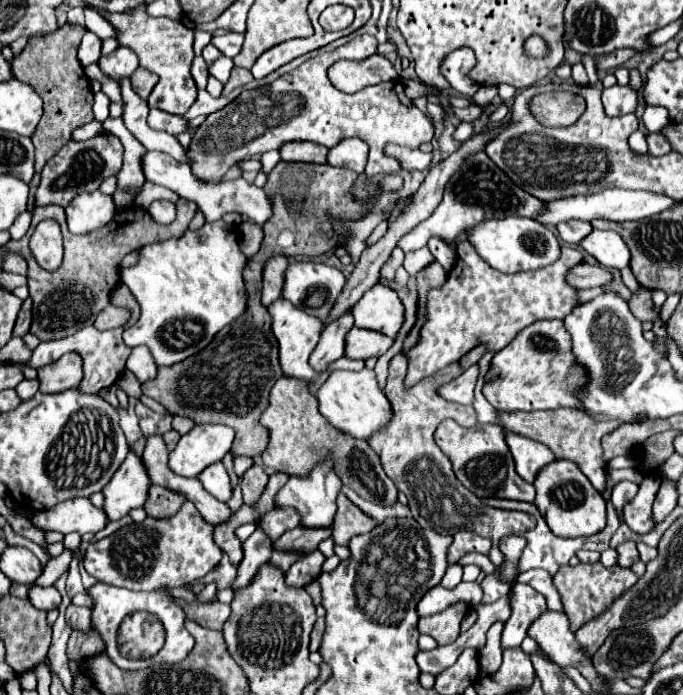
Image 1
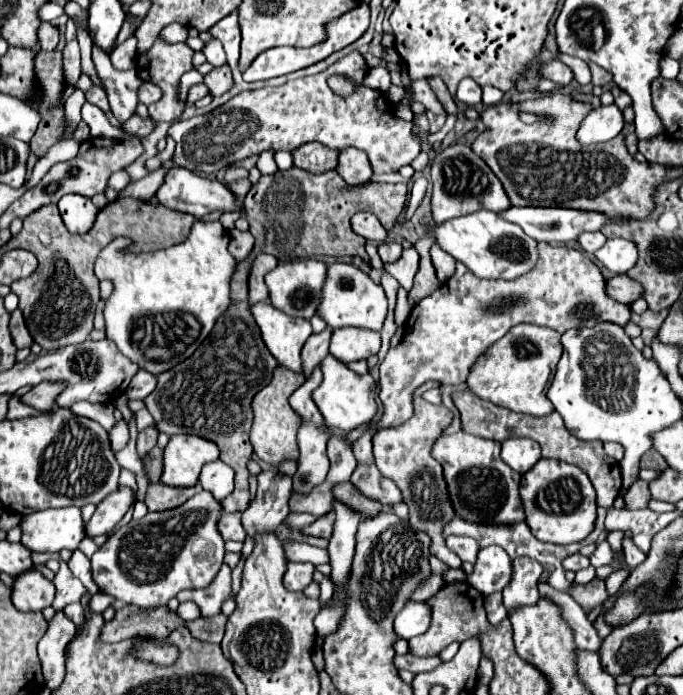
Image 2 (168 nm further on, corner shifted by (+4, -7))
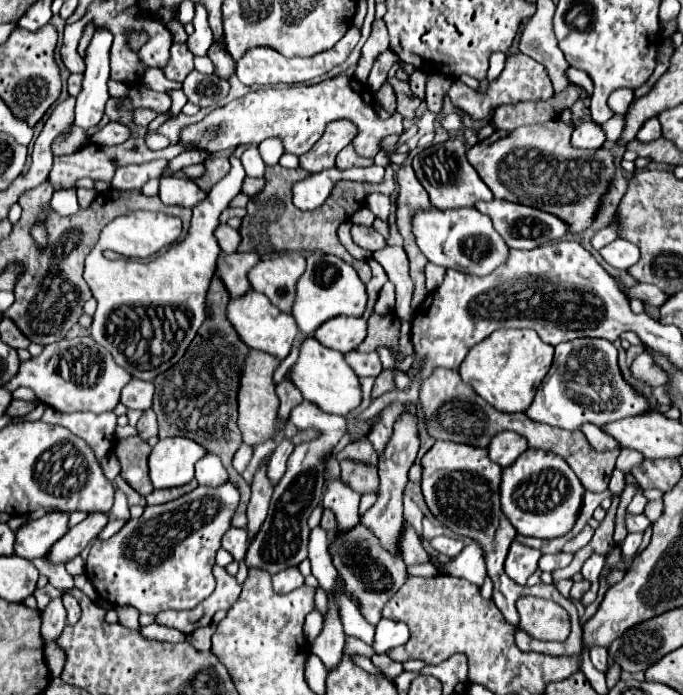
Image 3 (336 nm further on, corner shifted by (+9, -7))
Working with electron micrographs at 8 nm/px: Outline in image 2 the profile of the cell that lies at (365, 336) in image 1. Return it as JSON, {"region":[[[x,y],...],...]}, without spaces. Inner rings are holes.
{"region":[[[339,328],[331,338],[331,354],[349,364],[355,360],[367,360],[381,348],[381,336],[363,328]]]}

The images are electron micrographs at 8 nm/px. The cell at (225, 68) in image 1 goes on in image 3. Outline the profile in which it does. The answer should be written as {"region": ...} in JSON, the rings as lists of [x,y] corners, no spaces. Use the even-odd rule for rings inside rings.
{"region":[[[200,2],[194,4],[194,34],[188,38],[188,48],[194,56],[206,56],[208,48],[214,44],[212,40],[212,30],[208,26],[208,12],[206,12],[206,6],[202,6]]]}

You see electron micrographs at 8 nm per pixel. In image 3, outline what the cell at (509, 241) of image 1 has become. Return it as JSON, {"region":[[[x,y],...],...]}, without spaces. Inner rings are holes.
{"region":[[[474,208],[416,210],[416,214],[412,216],[412,234],[422,254],[432,264],[438,264],[442,268],[454,268],[466,274],[486,276],[508,258],[508,246],[504,244],[502,236],[492,228],[490,218]]]}

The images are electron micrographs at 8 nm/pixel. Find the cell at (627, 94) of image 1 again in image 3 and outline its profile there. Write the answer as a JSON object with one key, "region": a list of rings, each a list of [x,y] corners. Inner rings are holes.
{"region":[[[584,120],[580,124],[576,124],[576,130],[572,134],[572,146],[574,148],[584,148],[584,150],[596,150],[604,144],[604,132],[600,130],[600,126],[592,120]]]}

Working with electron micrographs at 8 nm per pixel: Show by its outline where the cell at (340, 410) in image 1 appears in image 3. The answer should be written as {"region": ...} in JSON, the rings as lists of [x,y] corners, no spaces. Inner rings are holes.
{"region":[[[308,336],[302,340],[298,360],[292,364],[290,370],[292,370],[290,380],[300,390],[304,400],[316,404],[320,410],[328,414],[346,416],[360,404],[360,398],[362,398],[360,382],[358,382],[358,376],[346,364],[344,354],[322,346],[314,336]]]}

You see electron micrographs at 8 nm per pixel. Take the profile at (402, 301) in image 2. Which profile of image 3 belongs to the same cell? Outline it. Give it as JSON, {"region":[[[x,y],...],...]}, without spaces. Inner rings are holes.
{"region":[[[386,282],[386,284],[382,286],[374,310],[376,310],[378,314],[386,314],[386,312],[394,310],[394,286],[392,286],[392,282]]]}

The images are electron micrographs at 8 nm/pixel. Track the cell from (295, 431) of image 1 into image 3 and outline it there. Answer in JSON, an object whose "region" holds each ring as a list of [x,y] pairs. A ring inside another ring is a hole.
{"region":[[[250,350],[250,358],[246,358],[246,366],[242,368],[242,378],[238,388],[238,428],[242,432],[242,440],[250,446],[262,444],[282,428],[282,422],[278,418],[280,402],[276,396],[276,388],[272,384],[272,374],[278,364],[280,360],[274,358],[272,354]]]}

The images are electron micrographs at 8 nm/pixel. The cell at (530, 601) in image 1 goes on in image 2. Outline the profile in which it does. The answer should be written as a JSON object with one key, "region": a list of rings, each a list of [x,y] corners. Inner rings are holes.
{"region":[[[531,558],[513,560],[513,578],[507,590],[503,590],[503,604],[507,612],[515,606],[531,606],[539,600],[537,582],[541,576],[541,566]]]}

